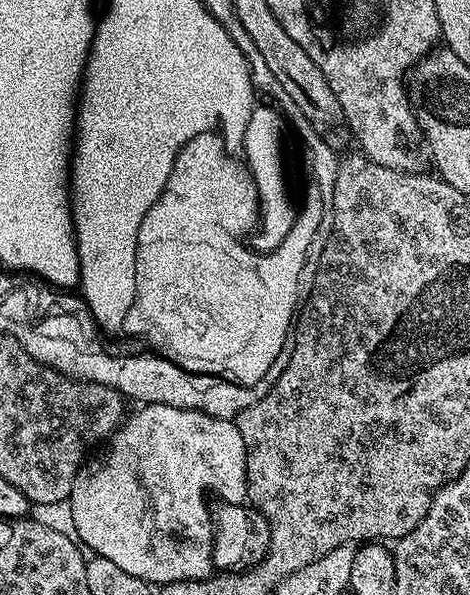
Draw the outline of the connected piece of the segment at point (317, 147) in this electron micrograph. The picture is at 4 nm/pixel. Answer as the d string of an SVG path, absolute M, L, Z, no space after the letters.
M239 22L236 24L236 29L231 29L228 34L233 43L238 47L238 51L242 51L242 55L248 60L248 69L252 72L253 86L255 86L259 92L261 89L262 92L269 93L269 95L273 97L271 100L278 106L281 114L283 114L291 124L293 121L293 123L300 128L301 139L308 144L309 151L313 153L311 180L319 187L320 194L322 195L322 223L318 223L316 244L313 246L313 249L306 251L306 263L302 263L302 275L299 276L299 289L301 294L307 295L311 293L314 287L314 279L316 278L312 273L312 261L320 261L321 251L326 247L326 239L330 239L330 231L334 231L334 179L338 175L340 162L333 149L320 138L318 131L314 131L314 127L308 123L306 115L302 115L302 111L298 111L298 103L294 103L294 99L282 87L282 83L278 83L278 79L274 79L274 74L270 72L270 67L266 64L266 58L258 51L258 47L254 45L254 39L250 39L246 27L242 27L242 23Z

